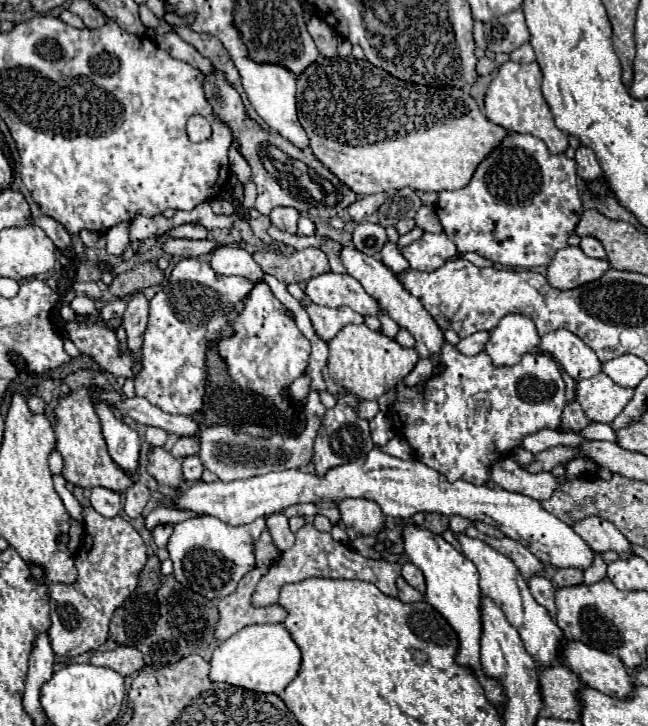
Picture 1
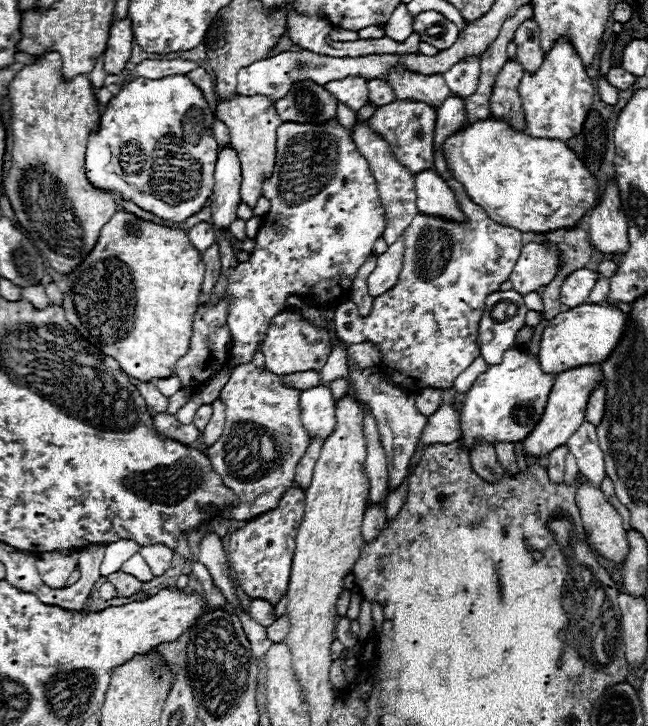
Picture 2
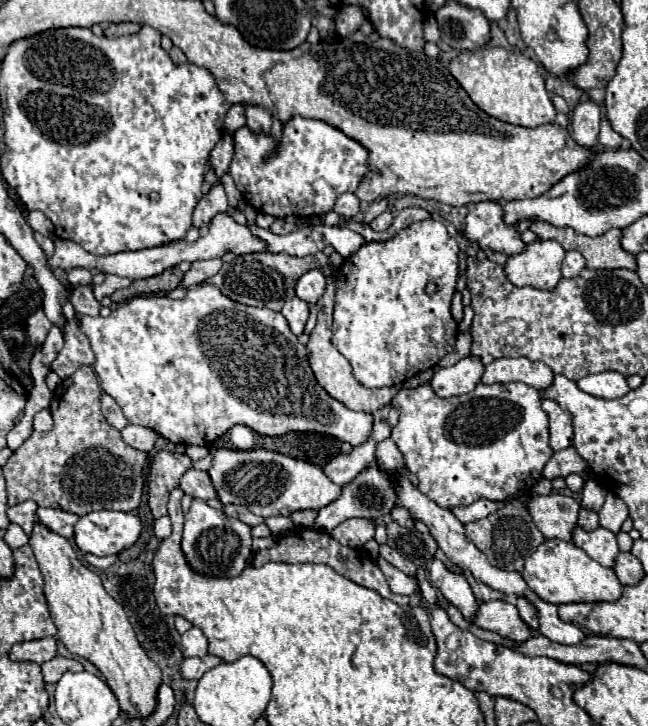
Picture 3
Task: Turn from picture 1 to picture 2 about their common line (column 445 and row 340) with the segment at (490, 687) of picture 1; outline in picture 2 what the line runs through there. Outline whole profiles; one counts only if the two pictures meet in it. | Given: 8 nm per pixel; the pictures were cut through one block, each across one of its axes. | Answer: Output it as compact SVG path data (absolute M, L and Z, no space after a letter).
M580 304L566 312L560 312L548 322L540 338L538 362L544 374L560 374L584 364L600 364L614 350L626 324L626 314L618 308L600 304Z

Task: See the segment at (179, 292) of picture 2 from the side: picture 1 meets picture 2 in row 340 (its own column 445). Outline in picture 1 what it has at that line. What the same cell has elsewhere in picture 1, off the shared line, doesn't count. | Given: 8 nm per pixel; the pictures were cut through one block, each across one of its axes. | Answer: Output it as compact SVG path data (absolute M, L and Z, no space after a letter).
M352 56L346 58L318 58L314 64L310 64L300 76L298 76L298 120L302 124L302 128L306 130L308 138L310 138L310 148L314 150L314 156L334 174L338 176L348 188L352 188L356 194L376 194L376 192L386 192L390 188L412 188L412 190L422 190L422 192L442 192L442 190L458 190L464 188L464 184L468 184L468 180L472 178L472 172L476 170L476 166L480 164L480 160L484 160L484 156L488 156L488 152L492 148L498 146L498 142L508 134L502 126L486 120L486 116L482 116L482 110L478 108L478 104L474 102L474 98L466 92L466 90L458 90L458 88L428 88L428 86L416 86L416 84L408 84L402 82L394 76L390 76L388 72L372 66L368 60L356 60Z

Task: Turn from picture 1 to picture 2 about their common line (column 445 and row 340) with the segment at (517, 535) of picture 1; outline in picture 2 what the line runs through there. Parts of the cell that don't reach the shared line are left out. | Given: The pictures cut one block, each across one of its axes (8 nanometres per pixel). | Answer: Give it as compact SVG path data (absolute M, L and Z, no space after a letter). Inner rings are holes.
M514 290L494 292L486 298L484 316L478 324L478 348L480 348L480 356L484 358L484 362L488 362L488 366L498 364L502 360L502 354L516 344L516 332L524 326L526 312L528 312L528 308L522 300L522 294L518 294ZM498 302L514 304L516 314L504 322L494 320L492 310Z

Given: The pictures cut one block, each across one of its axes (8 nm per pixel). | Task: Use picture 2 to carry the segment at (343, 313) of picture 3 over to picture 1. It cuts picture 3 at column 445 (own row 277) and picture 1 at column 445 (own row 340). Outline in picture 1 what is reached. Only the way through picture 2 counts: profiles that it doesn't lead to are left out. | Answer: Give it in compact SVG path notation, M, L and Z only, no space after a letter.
M424 234L420 240L412 242L410 246L402 248L404 258L408 260L410 268L432 272L446 264L446 260L456 256L456 244L444 234Z

